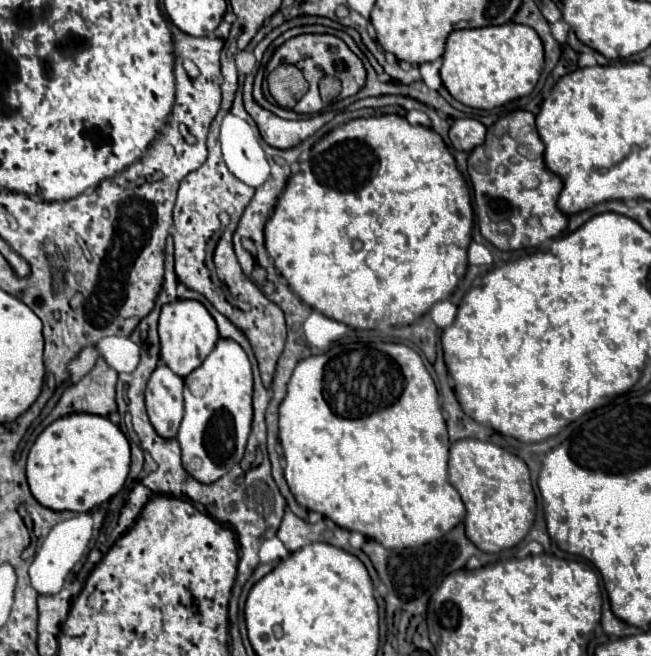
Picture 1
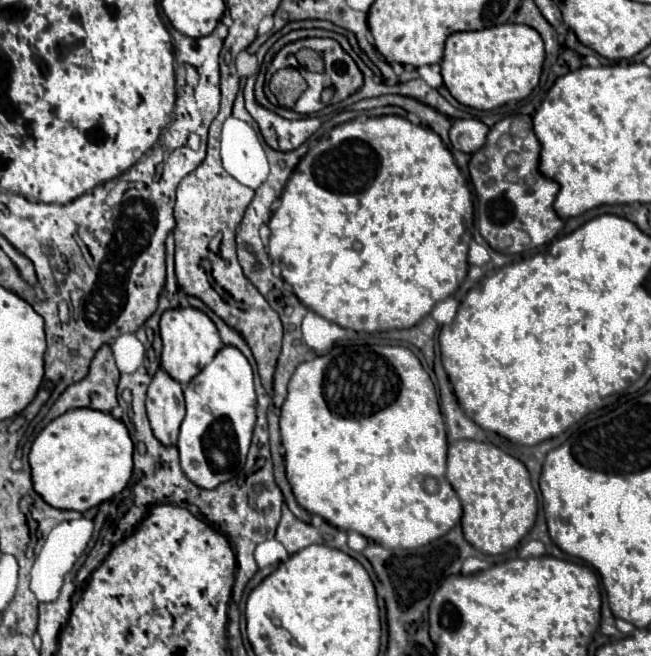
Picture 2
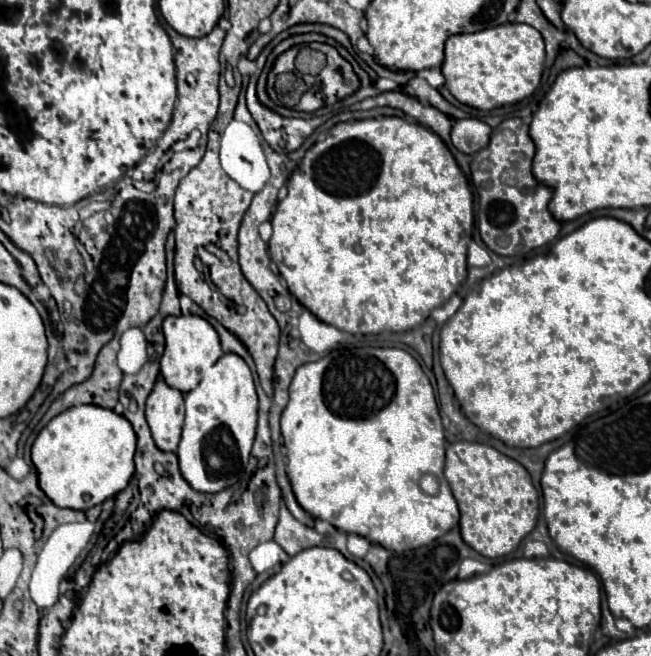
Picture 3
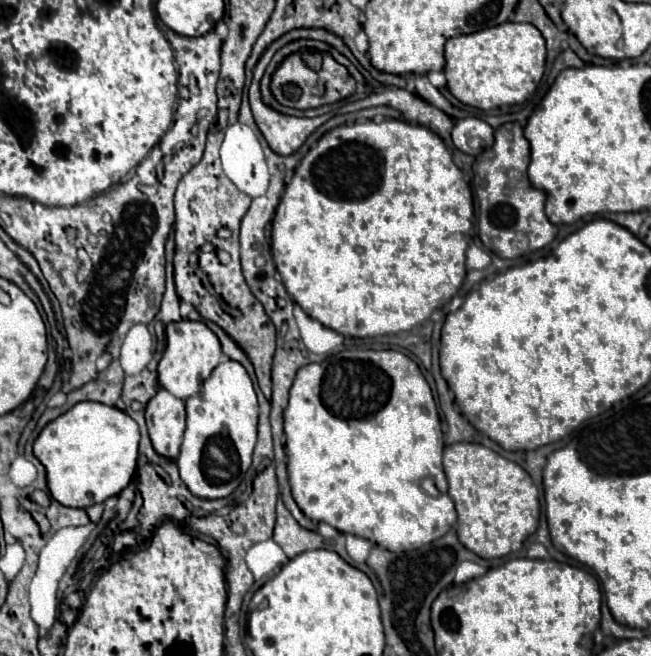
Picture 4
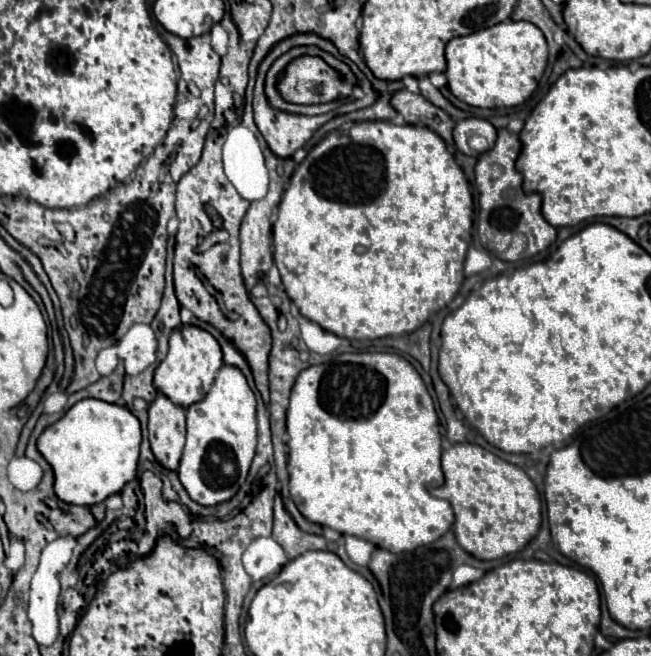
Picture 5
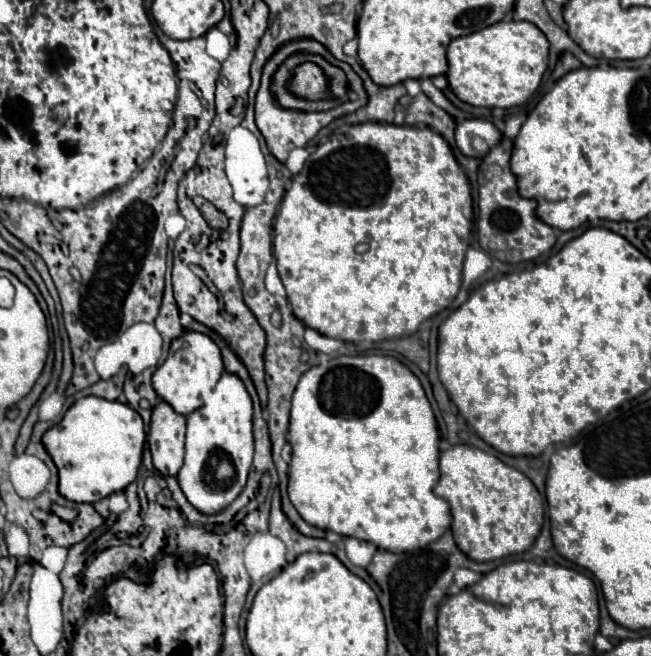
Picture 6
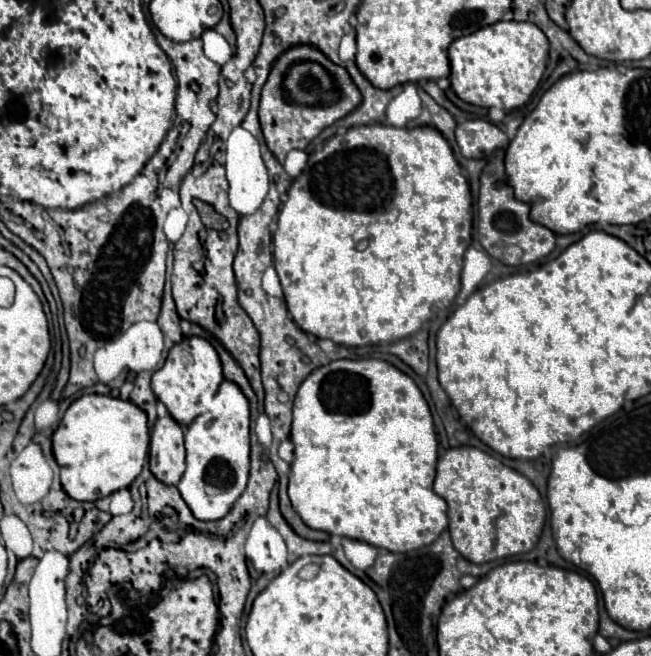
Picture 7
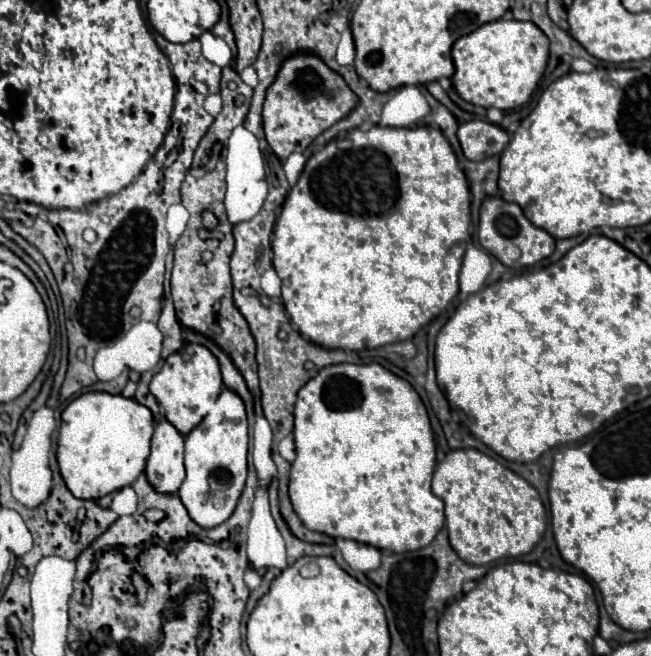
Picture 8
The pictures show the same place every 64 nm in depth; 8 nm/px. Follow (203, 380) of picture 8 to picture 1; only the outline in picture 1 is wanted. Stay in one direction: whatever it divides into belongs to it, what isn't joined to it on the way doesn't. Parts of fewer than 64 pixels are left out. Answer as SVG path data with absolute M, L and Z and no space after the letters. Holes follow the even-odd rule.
M176 300L174 304L166 304L166 308L162 308L160 312L158 334L160 334L160 358L180 378L186 378L192 370L196 370L204 362L204 358L214 350L220 338L214 318L196 300Z

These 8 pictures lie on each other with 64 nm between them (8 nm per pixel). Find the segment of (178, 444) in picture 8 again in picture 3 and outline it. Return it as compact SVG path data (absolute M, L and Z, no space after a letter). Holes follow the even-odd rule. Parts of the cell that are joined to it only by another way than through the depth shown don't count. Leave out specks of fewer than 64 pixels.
M162 378L146 400L146 420L156 446L162 452L176 452L184 424L184 398Z

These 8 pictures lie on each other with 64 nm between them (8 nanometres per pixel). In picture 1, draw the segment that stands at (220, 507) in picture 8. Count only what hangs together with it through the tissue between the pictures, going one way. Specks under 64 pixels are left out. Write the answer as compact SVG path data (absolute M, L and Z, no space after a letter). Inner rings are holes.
M224 340L216 344L214 352L204 360L200 368L196 368L190 376L184 378L184 418L178 430L176 440L182 448L182 466L202 484L212 484L230 472L232 466L240 464L244 458L250 424L252 424L252 366L246 352L234 340Z

